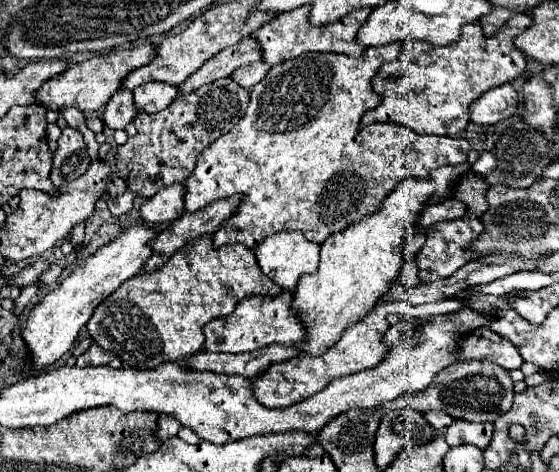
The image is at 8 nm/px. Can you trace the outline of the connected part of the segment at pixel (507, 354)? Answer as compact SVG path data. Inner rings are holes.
M488 327L478 329L478 333L470 333L458 345L458 359L488 359L508 371L520 369L524 359L518 349L498 333Z

